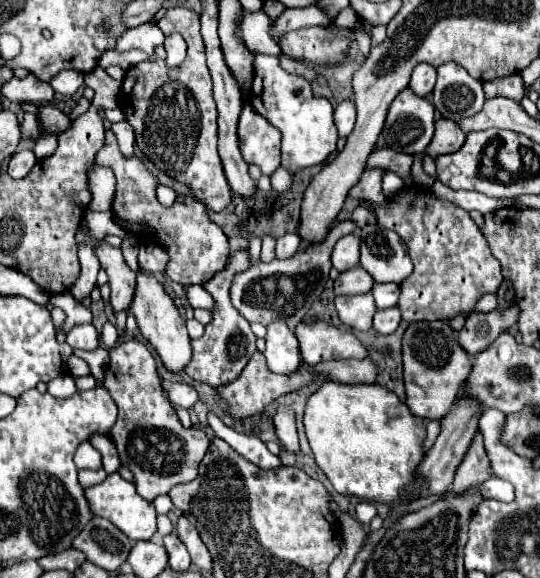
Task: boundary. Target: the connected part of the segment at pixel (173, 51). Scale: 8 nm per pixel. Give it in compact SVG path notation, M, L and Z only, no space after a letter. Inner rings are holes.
M170 35L170 37L166 37L164 49L166 49L166 53L168 53L166 63L168 63L170 67L180 65L180 63L184 61L184 57L186 57L186 41L184 41L180 35Z

